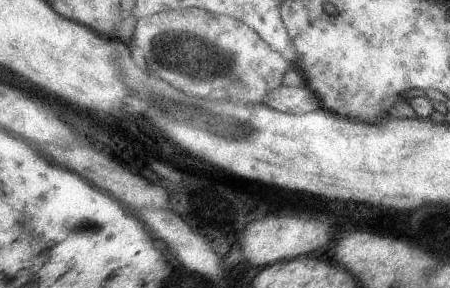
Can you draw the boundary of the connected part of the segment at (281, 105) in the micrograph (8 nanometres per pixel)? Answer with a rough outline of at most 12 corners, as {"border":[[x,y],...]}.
{"border":[[311,87],[275,89],[267,104],[282,113],[304,115],[323,107]]}

